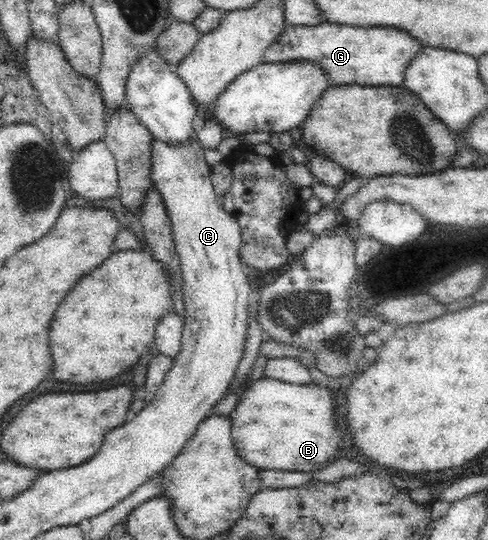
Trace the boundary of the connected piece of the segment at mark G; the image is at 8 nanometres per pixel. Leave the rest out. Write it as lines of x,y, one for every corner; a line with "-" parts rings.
327,22
317,26
284,23
283,32
266,48
263,60
283,62
314,62
330,84
361,86
402,86
403,73
409,61
423,48
410,34
395,27
351,26

